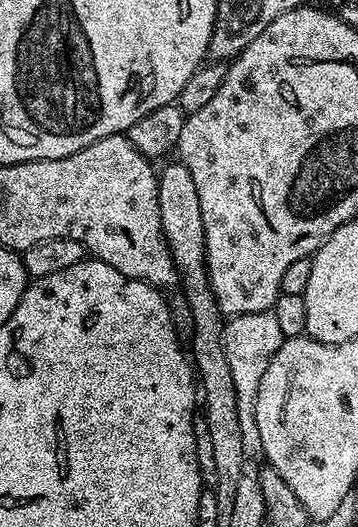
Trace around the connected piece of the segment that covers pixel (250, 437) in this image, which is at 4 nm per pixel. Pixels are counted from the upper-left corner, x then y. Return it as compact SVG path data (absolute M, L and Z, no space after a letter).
M274 310L236 315L228 318L223 328L225 358L229 361L229 370L233 372L233 389L237 389L237 421L241 421L241 445L247 457L258 456L263 449L261 433L257 433L255 402L261 389L261 377L265 377L265 369L277 349L281 349L283 340Z

